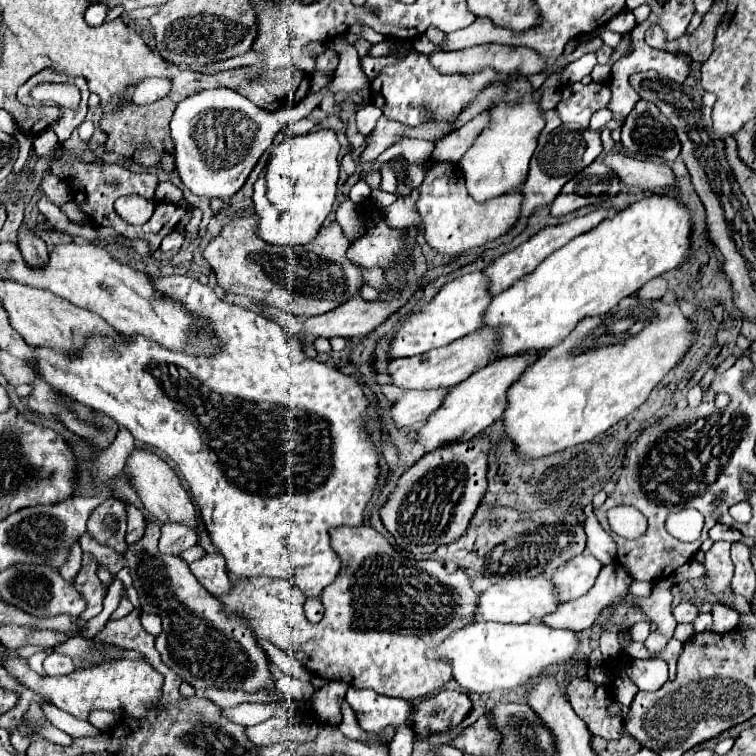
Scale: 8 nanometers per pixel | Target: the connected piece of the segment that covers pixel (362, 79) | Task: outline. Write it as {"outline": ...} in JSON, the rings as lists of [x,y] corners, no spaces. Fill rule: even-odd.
{"outline":[[[344,36],[334,38],[330,44],[330,48],[334,48],[340,54],[340,64],[336,68],[336,78],[332,80],[330,88],[334,92],[360,92],[364,88],[370,86],[370,78],[364,74],[362,66],[360,66],[360,58],[356,54],[356,48],[350,46]]]}

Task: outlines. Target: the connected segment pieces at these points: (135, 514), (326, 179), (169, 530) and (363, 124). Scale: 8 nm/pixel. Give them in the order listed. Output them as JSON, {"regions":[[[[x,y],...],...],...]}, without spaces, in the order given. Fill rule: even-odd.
{"regions":[[[[134,504],[128,506],[128,534],[126,534],[126,542],[128,544],[136,544],[144,538],[144,530],[146,530],[146,518],[142,514],[142,510],[138,510]]],[[[332,128],[312,130],[302,136],[292,136],[274,148],[278,148],[278,154],[270,154],[266,170],[260,174],[258,182],[254,184],[252,200],[258,208],[256,212],[260,218],[258,234],[262,240],[270,244],[280,244],[280,246],[308,244],[322,228],[322,222],[330,214],[334,198],[336,198],[336,182],[338,182],[338,160],[336,158],[340,152],[338,134]]],[[[162,524],[162,538],[160,538],[160,552],[180,556],[184,550],[192,548],[198,542],[194,530],[182,524]]],[[[368,104],[368,106],[360,108],[358,114],[356,114],[356,124],[358,124],[360,134],[364,134],[364,136],[370,134],[374,130],[374,126],[376,126],[376,122],[378,122],[380,116],[382,116],[382,112],[374,104]]]]}

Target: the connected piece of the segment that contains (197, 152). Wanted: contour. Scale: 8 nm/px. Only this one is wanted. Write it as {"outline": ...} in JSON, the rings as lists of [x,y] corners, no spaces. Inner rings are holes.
{"outline":[[[228,88],[202,90],[182,100],[170,120],[170,136],[174,140],[174,164],[180,180],[196,196],[232,196],[242,188],[262,152],[272,144],[274,134],[282,126],[306,118],[314,108],[318,108],[320,100],[320,92],[314,92],[300,104],[276,112],[258,108],[246,96]]]}

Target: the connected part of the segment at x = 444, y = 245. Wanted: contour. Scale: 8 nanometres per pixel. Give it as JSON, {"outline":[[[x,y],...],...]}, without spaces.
{"outline":[[[434,162],[434,166],[428,170],[420,186],[420,198],[418,198],[418,212],[424,224],[424,238],[438,254],[460,256],[460,252],[484,246],[496,240],[498,236],[506,234],[514,226],[520,214],[520,202],[522,196],[518,190],[518,192],[504,194],[496,200],[490,200],[486,204],[478,204],[468,194],[458,164]]]}

